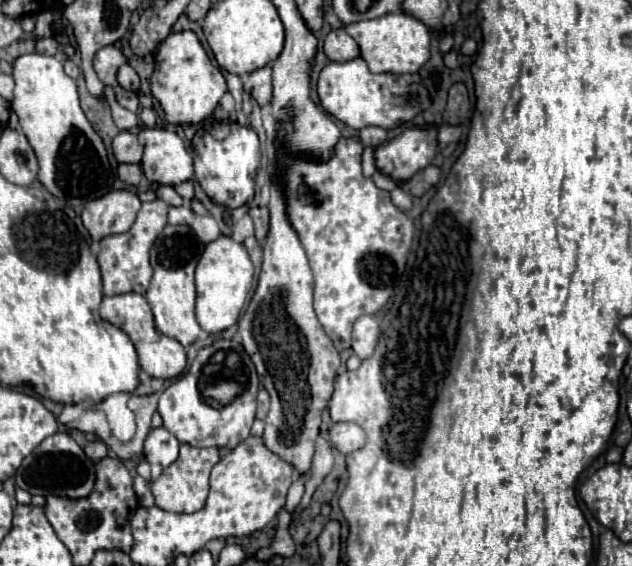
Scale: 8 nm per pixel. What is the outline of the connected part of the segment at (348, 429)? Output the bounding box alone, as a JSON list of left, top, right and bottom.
[330,423,366,455]

